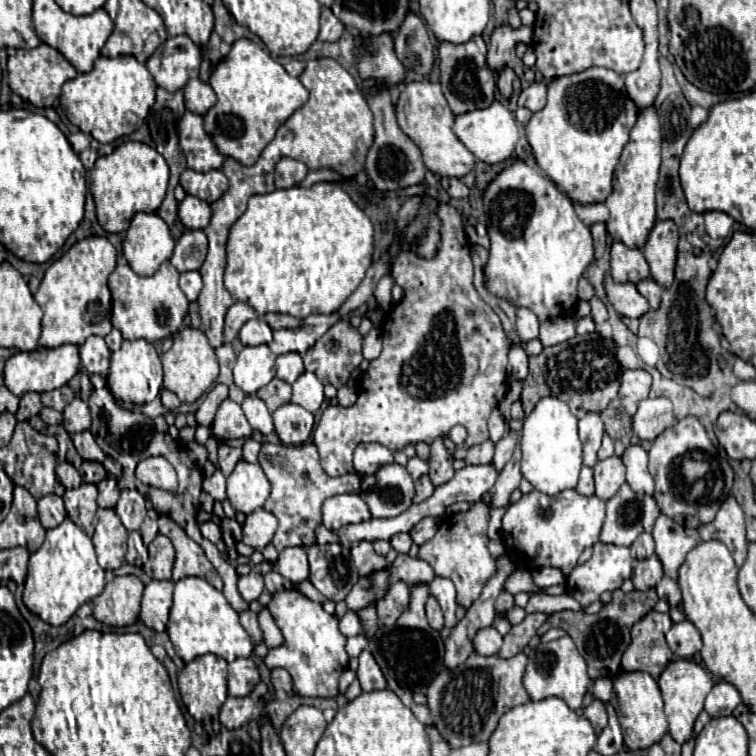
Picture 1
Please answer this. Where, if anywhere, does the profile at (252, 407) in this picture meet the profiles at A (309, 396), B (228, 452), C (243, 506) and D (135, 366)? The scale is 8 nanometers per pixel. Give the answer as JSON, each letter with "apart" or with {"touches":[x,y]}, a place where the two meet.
{"A":"apart","B":"apart","C":"apart","D":"apart"}

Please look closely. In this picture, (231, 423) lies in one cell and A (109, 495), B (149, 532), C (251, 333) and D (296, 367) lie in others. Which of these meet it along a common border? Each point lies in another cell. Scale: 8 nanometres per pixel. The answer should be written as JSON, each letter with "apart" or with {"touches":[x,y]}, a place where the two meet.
{"A":"apart","B":"apart","C":"apart","D":"apart"}

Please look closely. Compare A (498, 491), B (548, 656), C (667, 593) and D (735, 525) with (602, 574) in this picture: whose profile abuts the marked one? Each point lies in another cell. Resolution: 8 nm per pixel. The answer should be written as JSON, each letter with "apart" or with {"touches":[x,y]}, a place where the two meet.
{"A":"apart","B":"apart","C":"apart","D":"apart"}

